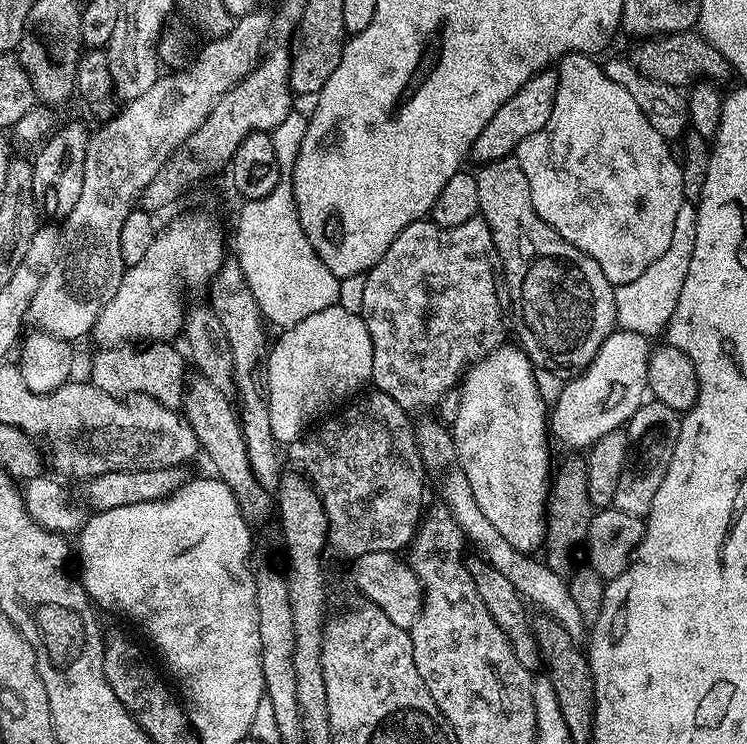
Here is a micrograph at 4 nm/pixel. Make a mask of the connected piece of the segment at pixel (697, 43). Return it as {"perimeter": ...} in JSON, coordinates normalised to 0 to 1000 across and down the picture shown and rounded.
{"perimeter":[[[936,42],[904,43],[896,48],[874,48],[855,55],[857,59],[843,71],[846,90],[858,97],[866,108],[890,113],[898,118],[914,120],[938,108],[965,110],[977,98],[977,87],[950,56],[945,56]]]}

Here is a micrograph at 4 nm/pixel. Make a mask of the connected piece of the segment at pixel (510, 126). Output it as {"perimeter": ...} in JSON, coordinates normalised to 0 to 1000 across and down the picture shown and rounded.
{"perimeter":[[[730,94],[710,103],[704,116],[697,116],[688,128],[677,132],[677,137],[667,142],[667,153],[661,153],[661,159],[656,159],[651,169],[645,169],[645,180],[635,185],[631,214],[637,214],[639,222],[647,223],[687,208],[699,185],[710,185],[710,180],[720,180],[720,175],[731,169],[736,148],[742,148],[742,126],[747,126],[747,105],[743,95]]]}

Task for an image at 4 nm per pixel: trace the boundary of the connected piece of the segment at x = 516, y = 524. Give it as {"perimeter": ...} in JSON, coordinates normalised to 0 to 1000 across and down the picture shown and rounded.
{"perimeter":[[[671,465],[664,468],[653,478],[647,478],[647,481],[637,485],[637,488],[621,501],[618,515],[613,522],[614,538],[612,540],[612,560],[602,569],[602,579],[608,589],[608,599],[610,601],[613,628],[624,637],[624,648],[629,651],[629,659],[635,664],[635,675],[640,675],[640,681],[645,685],[645,691],[651,691],[652,700],[661,707],[661,712],[667,712],[667,718],[672,718],[672,723],[677,723],[677,728],[683,728],[683,734],[688,734],[688,739],[703,745],[712,745],[716,743],[728,728],[731,684],[736,671],[736,641],[742,634],[742,628],[739,629],[739,608],[734,603],[734,589],[736,594],[736,548],[732,542],[728,544],[728,532],[723,528],[722,519],[718,517],[719,501],[715,499],[715,491],[712,485],[708,484],[707,477],[704,477],[700,468],[695,465],[687,465],[687,468],[680,466],[681,465]]]}

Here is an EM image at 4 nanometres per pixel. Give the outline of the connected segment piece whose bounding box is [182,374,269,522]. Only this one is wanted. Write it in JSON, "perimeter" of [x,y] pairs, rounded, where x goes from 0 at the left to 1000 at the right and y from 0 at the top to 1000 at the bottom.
{"perimeter":[[[266,503],[258,507],[258,511],[253,509],[246,519],[244,558],[260,578],[272,612],[278,612],[285,632],[295,638],[293,649],[304,656],[319,675],[328,699],[348,699],[359,688],[360,663],[349,655],[345,642],[340,642],[340,632],[335,632],[335,618],[329,610],[329,597],[321,578],[317,552],[307,534],[295,527],[277,508]]]}

